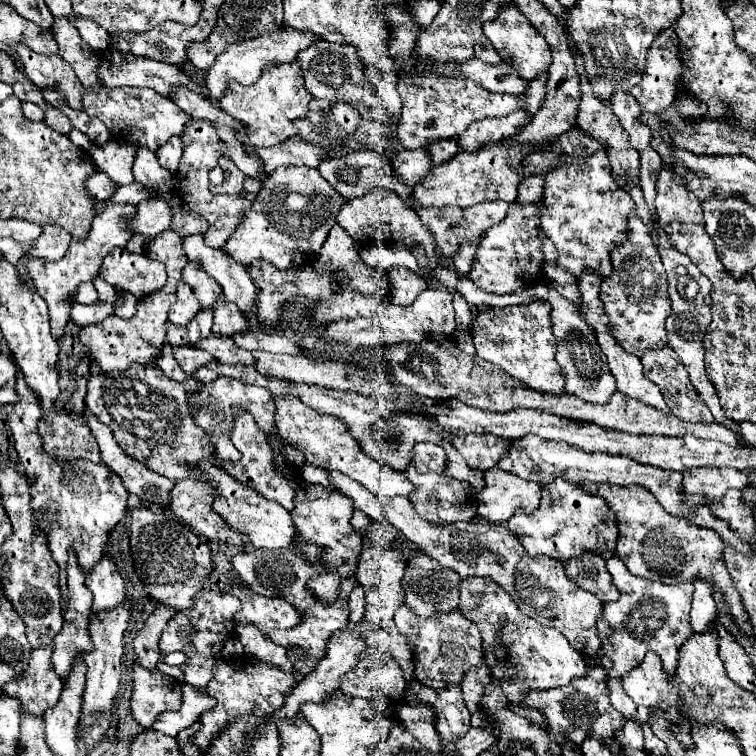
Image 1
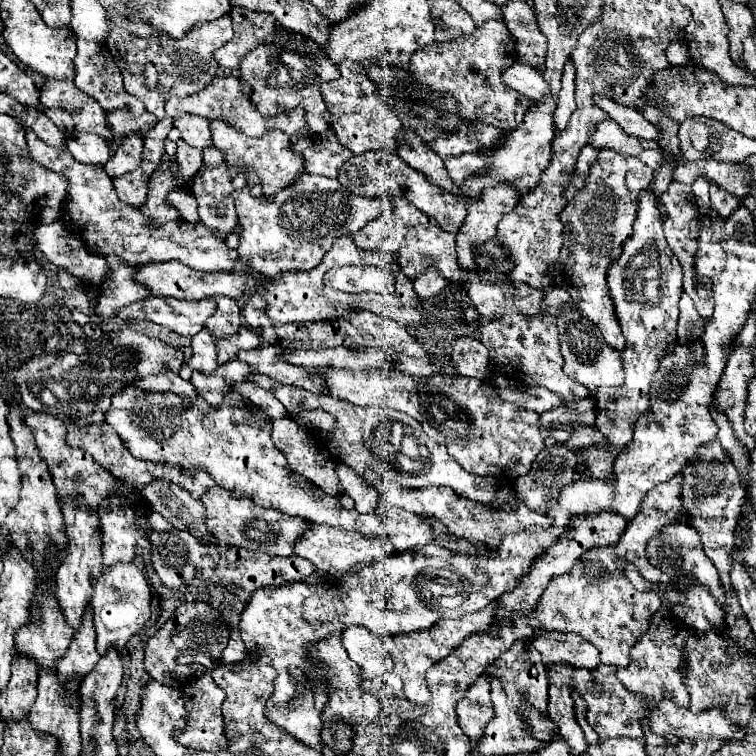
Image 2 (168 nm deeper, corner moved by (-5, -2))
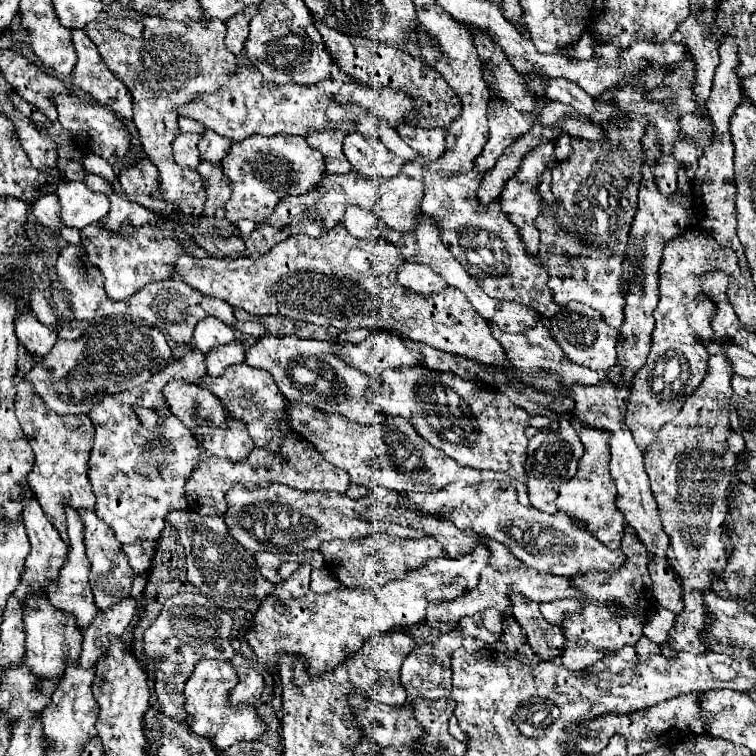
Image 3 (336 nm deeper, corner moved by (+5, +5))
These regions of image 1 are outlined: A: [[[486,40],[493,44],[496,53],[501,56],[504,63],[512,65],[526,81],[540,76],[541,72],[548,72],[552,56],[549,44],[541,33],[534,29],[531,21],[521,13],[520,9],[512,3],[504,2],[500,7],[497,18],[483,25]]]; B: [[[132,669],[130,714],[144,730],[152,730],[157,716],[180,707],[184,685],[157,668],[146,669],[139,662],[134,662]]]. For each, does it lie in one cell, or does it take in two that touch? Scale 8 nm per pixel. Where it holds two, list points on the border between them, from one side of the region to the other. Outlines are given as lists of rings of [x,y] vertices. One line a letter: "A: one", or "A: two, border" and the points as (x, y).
A: one
B: one

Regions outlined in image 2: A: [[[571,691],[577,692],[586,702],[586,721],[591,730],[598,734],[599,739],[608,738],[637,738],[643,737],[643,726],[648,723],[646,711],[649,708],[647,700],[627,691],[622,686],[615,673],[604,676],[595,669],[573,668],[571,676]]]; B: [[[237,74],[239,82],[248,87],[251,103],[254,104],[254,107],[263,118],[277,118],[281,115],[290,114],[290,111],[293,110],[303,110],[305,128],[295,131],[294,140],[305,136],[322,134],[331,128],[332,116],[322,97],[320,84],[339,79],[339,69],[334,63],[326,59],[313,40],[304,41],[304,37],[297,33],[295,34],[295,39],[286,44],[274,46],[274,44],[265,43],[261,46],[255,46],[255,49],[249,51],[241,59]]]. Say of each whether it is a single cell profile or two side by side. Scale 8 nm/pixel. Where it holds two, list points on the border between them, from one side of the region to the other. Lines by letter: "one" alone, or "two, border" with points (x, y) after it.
A: one
B: one

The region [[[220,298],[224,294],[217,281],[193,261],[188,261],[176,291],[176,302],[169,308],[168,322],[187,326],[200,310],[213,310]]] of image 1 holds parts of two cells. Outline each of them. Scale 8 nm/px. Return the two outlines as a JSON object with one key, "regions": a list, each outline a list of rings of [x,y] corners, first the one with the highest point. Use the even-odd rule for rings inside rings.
{"regions":[[[[188,261],[182,271],[182,281],[189,285],[195,298],[201,304],[201,310],[213,310],[215,304],[224,298],[221,287],[205,270],[198,268],[193,261]]],[[[181,280],[176,291],[176,302],[169,308],[168,322],[174,326],[187,326],[200,310],[201,304],[193,291]]]]}

